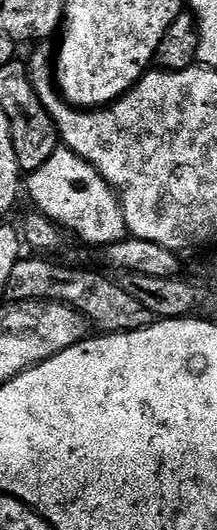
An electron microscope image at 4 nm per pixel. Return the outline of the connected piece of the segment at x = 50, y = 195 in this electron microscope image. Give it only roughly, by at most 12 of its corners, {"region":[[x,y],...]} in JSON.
{"region":[[63,145],[26,179],[35,210],[88,243],[129,238],[120,201]]}

